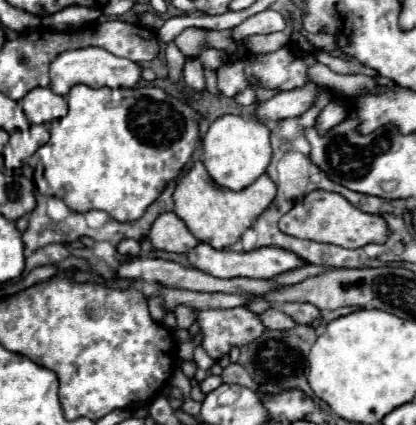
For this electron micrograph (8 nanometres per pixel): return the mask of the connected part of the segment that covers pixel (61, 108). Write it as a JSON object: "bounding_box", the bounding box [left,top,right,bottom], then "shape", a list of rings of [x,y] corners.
{"bounding_box":[20,88,68,124],"shape":[[[34,88],[32,92],[28,92],[22,100],[20,100],[20,106],[28,118],[30,124],[50,124],[58,118],[62,118],[66,112],[68,112],[68,104],[66,104],[66,98],[64,96],[58,96],[54,94],[50,88]]]}

